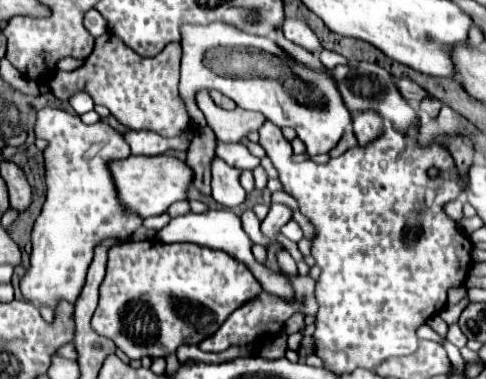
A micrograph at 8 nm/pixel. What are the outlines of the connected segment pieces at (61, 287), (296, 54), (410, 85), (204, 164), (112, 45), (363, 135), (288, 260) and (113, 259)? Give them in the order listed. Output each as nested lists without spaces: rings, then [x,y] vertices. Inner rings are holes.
[[[46,107],[37,113],[35,137],[47,141],[45,183],[47,199],[31,233],[31,265],[21,279],[23,297],[35,305],[57,307],[61,299],[75,303],[85,283],[93,249],[105,237],[127,237],[143,225],[143,217],[125,213],[109,173],[109,161],[131,155],[123,133],[107,123],[85,125],[79,115]]]
[[[277,29],[275,43],[277,43],[281,49],[285,49],[285,53],[289,53],[289,57],[293,57],[293,59],[295,59],[297,63],[301,63],[301,65],[309,65],[311,69],[319,69],[319,67],[323,67],[317,55],[313,55],[313,53],[305,51],[303,47],[299,47],[299,45],[287,41],[287,39],[283,37],[283,33],[281,33],[281,29]]]
[[[399,79],[397,87],[399,87],[401,95],[407,99],[407,103],[415,110],[419,110],[421,101],[429,97],[429,93],[425,89],[421,89],[417,83],[413,83],[411,79]]]
[[[209,126],[201,128],[197,127],[197,132],[194,132],[194,137],[187,151],[187,163],[193,165],[195,171],[195,181],[193,185],[205,193],[211,194],[211,163],[215,154],[216,136],[209,132]]]
[[[105,33],[95,39],[93,53],[79,69],[55,73],[53,95],[57,99],[67,99],[77,91],[87,91],[93,97],[95,105],[107,107],[119,123],[131,129],[149,129],[159,133],[161,137],[177,137],[189,127],[189,115],[177,95],[179,61],[179,43],[169,43],[159,55],[147,59],[125,47],[119,37]]]
[[[367,111],[367,113],[357,113],[353,117],[353,127],[355,127],[355,135],[357,135],[357,141],[361,147],[377,141],[377,137],[381,137],[383,133],[383,119],[373,113],[373,111]]]
[[[281,251],[281,253],[277,253],[277,265],[287,273],[287,275],[299,275],[297,273],[297,265],[295,265],[295,261],[293,261],[293,257],[287,253],[287,251]]]
[[[157,239],[133,241],[109,249],[107,275],[99,289],[99,307],[93,315],[93,329],[109,337],[129,359],[167,357],[179,345],[201,343],[213,335],[225,319],[243,303],[261,295],[261,285],[245,263],[229,257],[225,251],[193,245],[193,243],[161,243]]]

